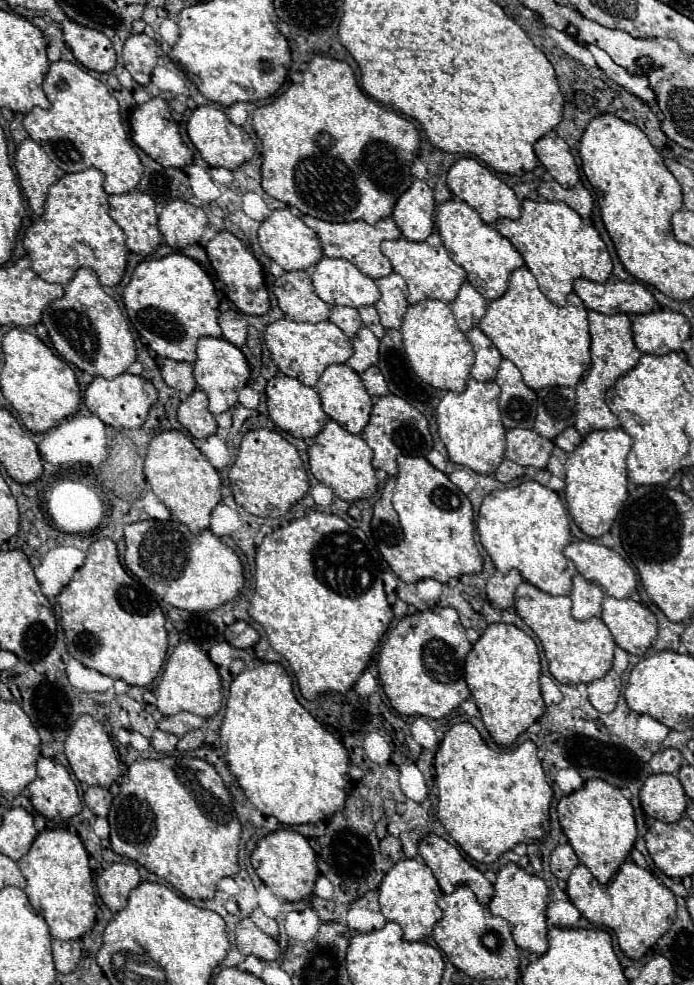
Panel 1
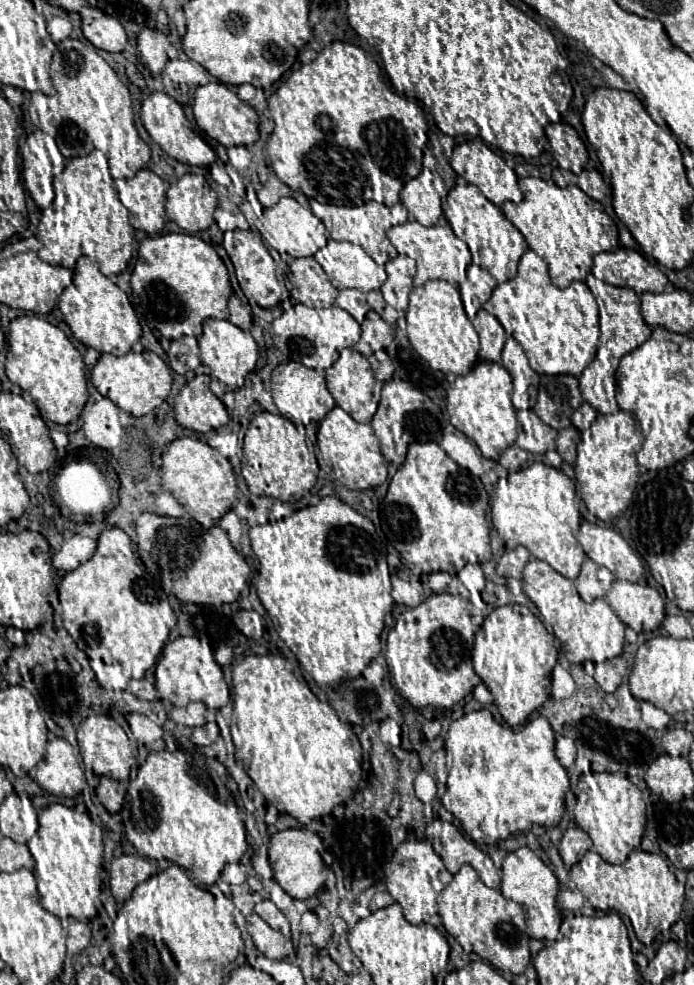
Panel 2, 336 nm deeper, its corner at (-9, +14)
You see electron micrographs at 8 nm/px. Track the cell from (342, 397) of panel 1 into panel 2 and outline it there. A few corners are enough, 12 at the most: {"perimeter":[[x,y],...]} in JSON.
{"perimeter":[[344,349],[326,369],[336,405],[372,421],[382,383],[368,359]]}

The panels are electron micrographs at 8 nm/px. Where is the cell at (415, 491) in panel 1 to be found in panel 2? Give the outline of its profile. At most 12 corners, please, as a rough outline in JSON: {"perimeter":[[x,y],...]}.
{"perimeter":[[410,443],[384,519],[416,575],[492,557],[482,481]]}

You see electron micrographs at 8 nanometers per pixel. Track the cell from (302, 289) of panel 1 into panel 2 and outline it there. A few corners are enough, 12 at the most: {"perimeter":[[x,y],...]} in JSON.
{"perimeter":[[314,257],[290,263],[298,301],[330,307],[338,289]]}

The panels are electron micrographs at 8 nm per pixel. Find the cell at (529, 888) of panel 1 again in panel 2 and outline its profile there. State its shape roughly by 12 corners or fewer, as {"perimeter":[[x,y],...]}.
{"perimeter":[[528,847],[506,855],[502,893],[530,937],[554,941],[558,879]]}

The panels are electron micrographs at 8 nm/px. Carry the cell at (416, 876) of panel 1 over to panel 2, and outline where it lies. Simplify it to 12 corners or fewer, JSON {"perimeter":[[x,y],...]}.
{"perimeter":[[430,841],[394,851],[386,887],[406,921],[438,913],[452,879]]}

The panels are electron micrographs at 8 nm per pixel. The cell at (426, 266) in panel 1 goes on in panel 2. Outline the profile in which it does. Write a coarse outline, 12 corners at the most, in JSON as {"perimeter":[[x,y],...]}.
{"perimeter":[[406,221],[388,231],[416,261],[414,287],[460,285],[468,245],[446,225]]}

